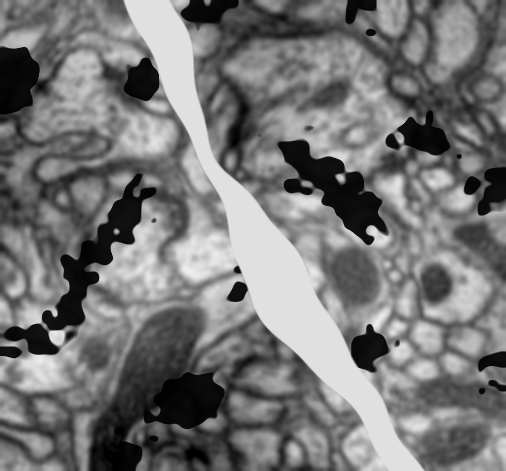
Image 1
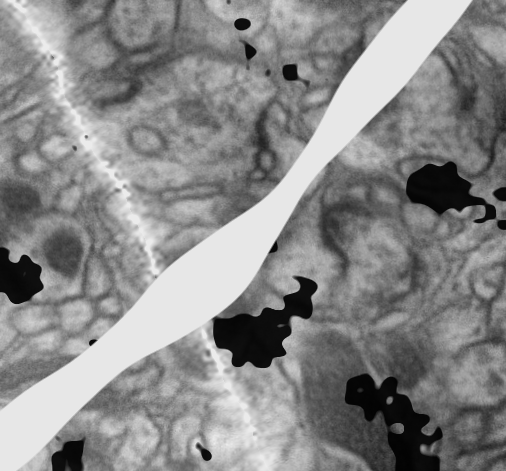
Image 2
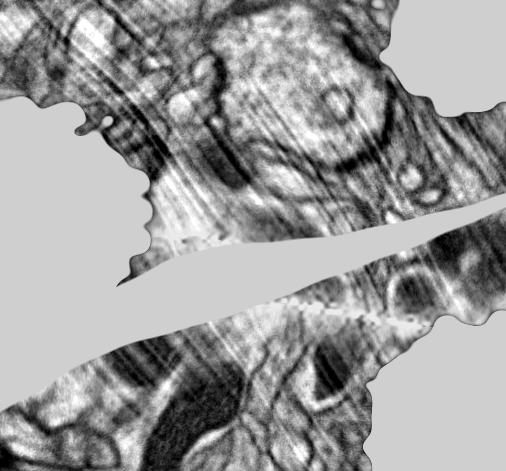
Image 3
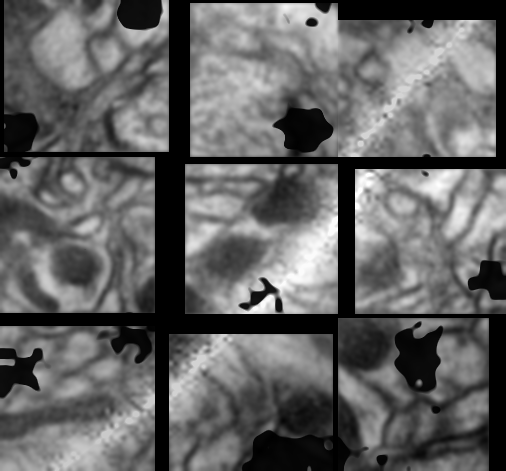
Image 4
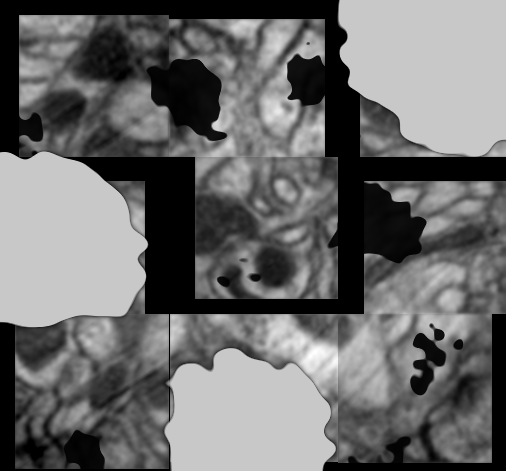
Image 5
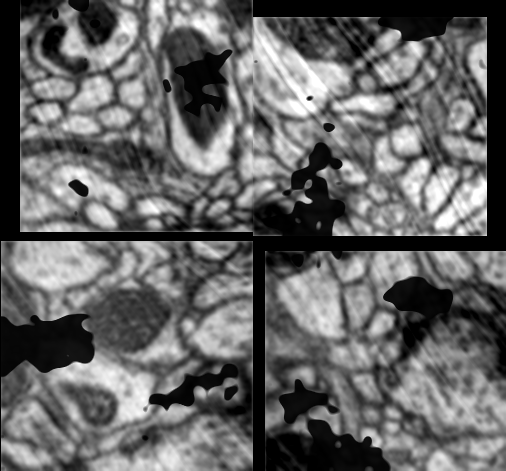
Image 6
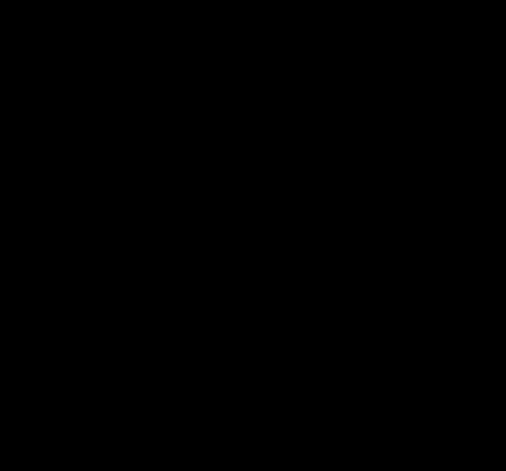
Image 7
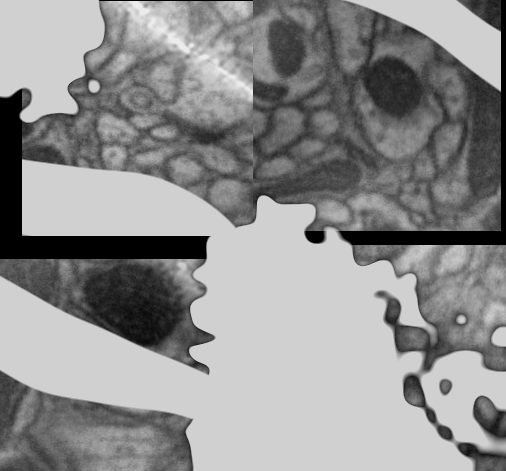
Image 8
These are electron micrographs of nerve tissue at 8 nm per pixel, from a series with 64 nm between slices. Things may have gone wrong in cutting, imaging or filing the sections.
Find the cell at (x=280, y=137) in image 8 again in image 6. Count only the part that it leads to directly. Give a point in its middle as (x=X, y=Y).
(x=95, y=92)

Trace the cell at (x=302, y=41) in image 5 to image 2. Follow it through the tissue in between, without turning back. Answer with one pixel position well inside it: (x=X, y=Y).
(x=495, y=250)

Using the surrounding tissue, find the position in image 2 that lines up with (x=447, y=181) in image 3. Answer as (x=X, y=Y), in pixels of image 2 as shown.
(x=16, y=146)

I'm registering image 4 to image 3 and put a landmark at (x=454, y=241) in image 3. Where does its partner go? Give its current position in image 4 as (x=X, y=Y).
(x=32, y=221)

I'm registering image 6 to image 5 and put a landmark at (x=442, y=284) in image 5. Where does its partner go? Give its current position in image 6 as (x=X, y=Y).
(x=95, y=196)

